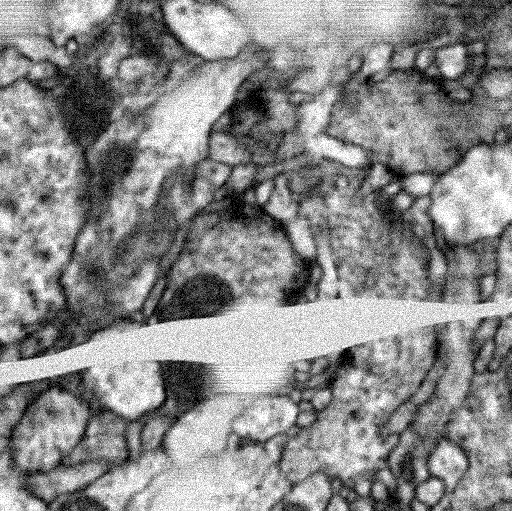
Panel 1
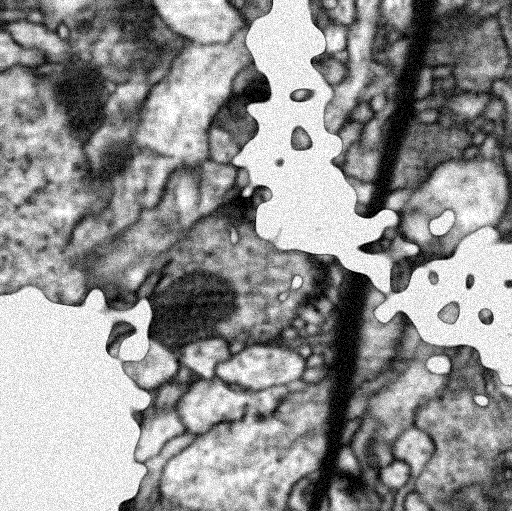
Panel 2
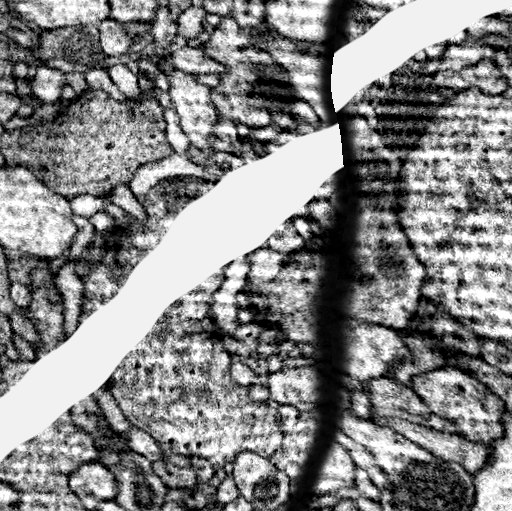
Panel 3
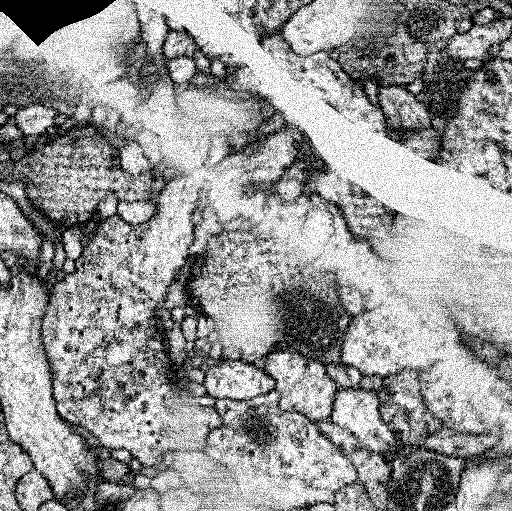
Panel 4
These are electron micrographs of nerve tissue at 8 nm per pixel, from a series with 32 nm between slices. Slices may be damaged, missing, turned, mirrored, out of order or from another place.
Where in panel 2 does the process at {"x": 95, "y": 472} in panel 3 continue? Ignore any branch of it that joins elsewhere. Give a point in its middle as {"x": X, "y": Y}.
{"x": 415, "y": 448}

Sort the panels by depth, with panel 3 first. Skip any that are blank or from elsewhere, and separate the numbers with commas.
3, 1, 2, 4

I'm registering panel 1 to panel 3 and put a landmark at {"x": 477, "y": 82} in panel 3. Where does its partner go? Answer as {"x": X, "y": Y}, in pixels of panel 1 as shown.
{"x": 16, "y": 74}

